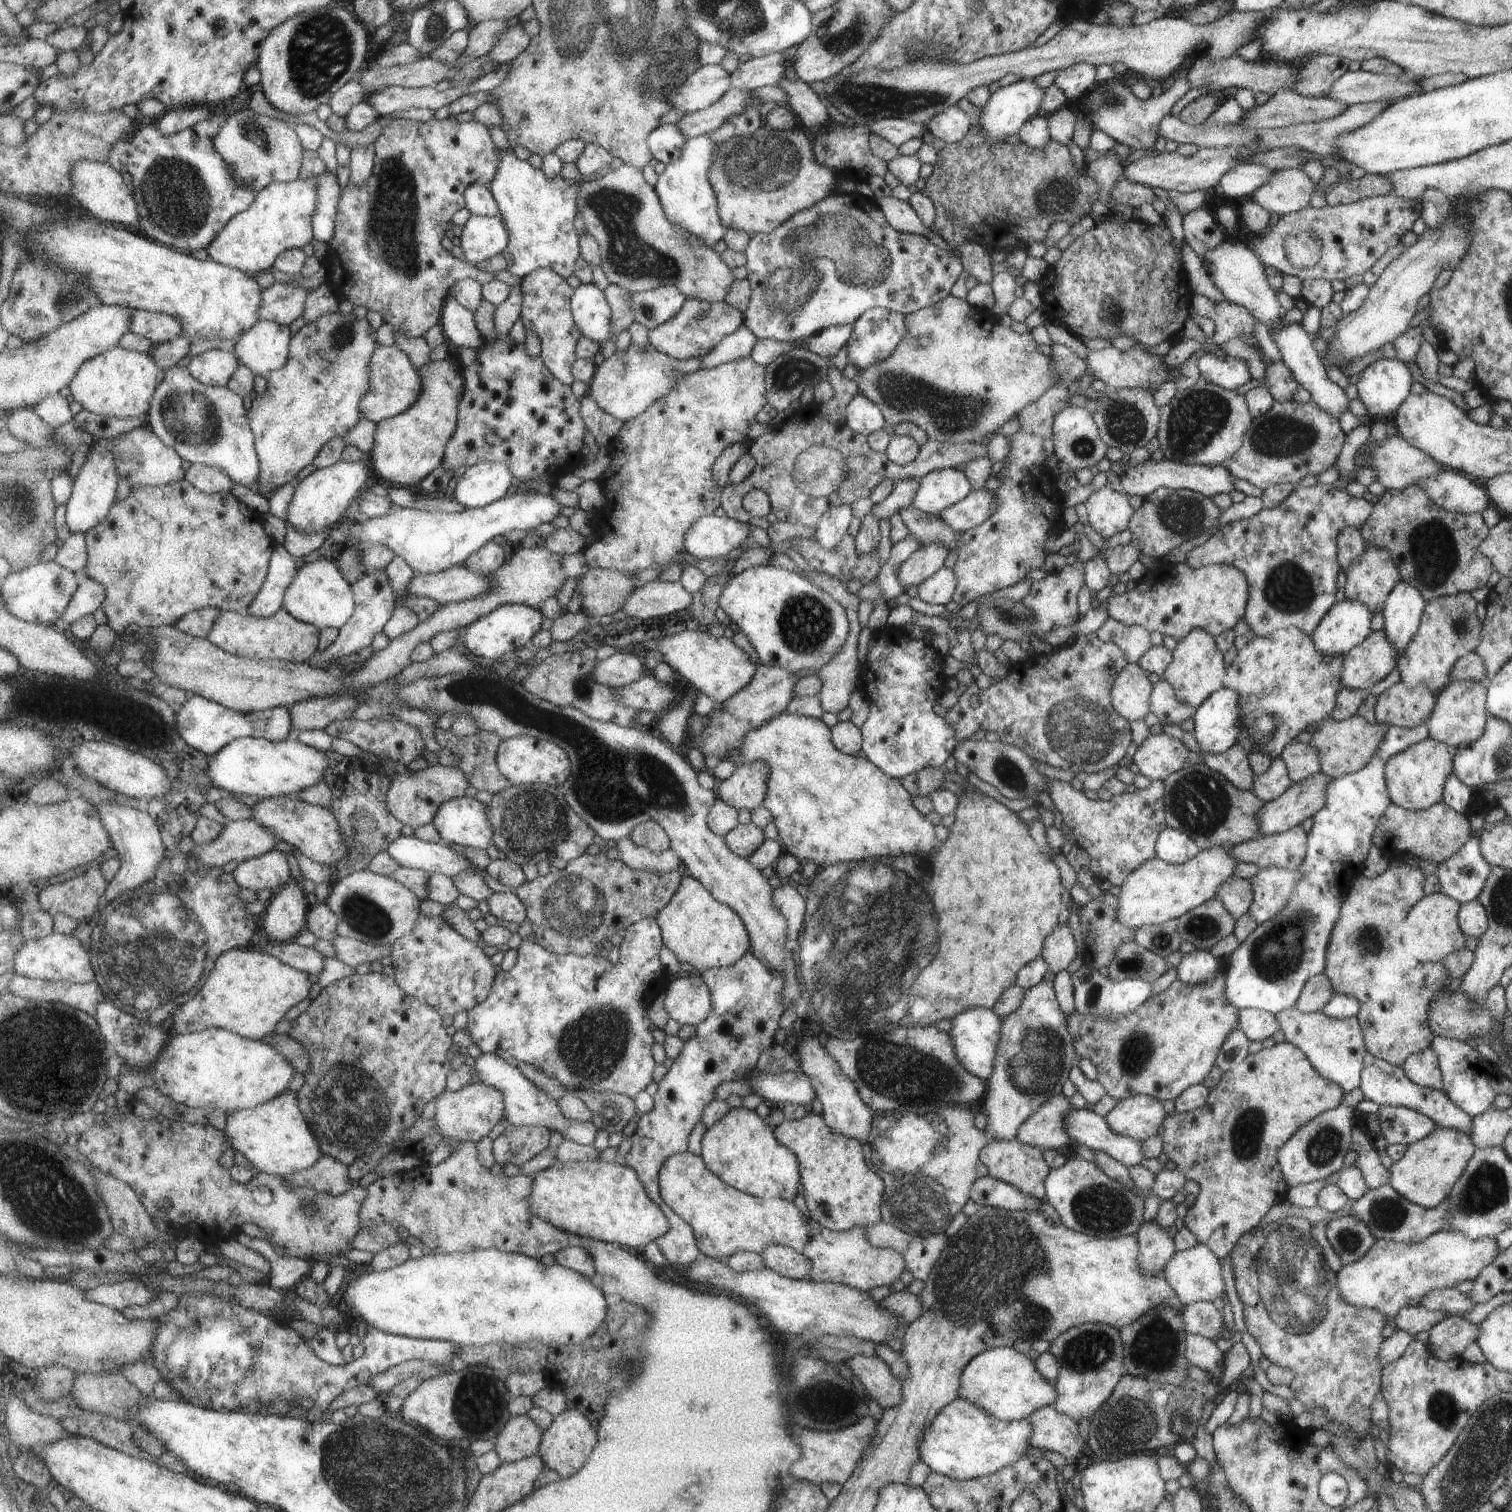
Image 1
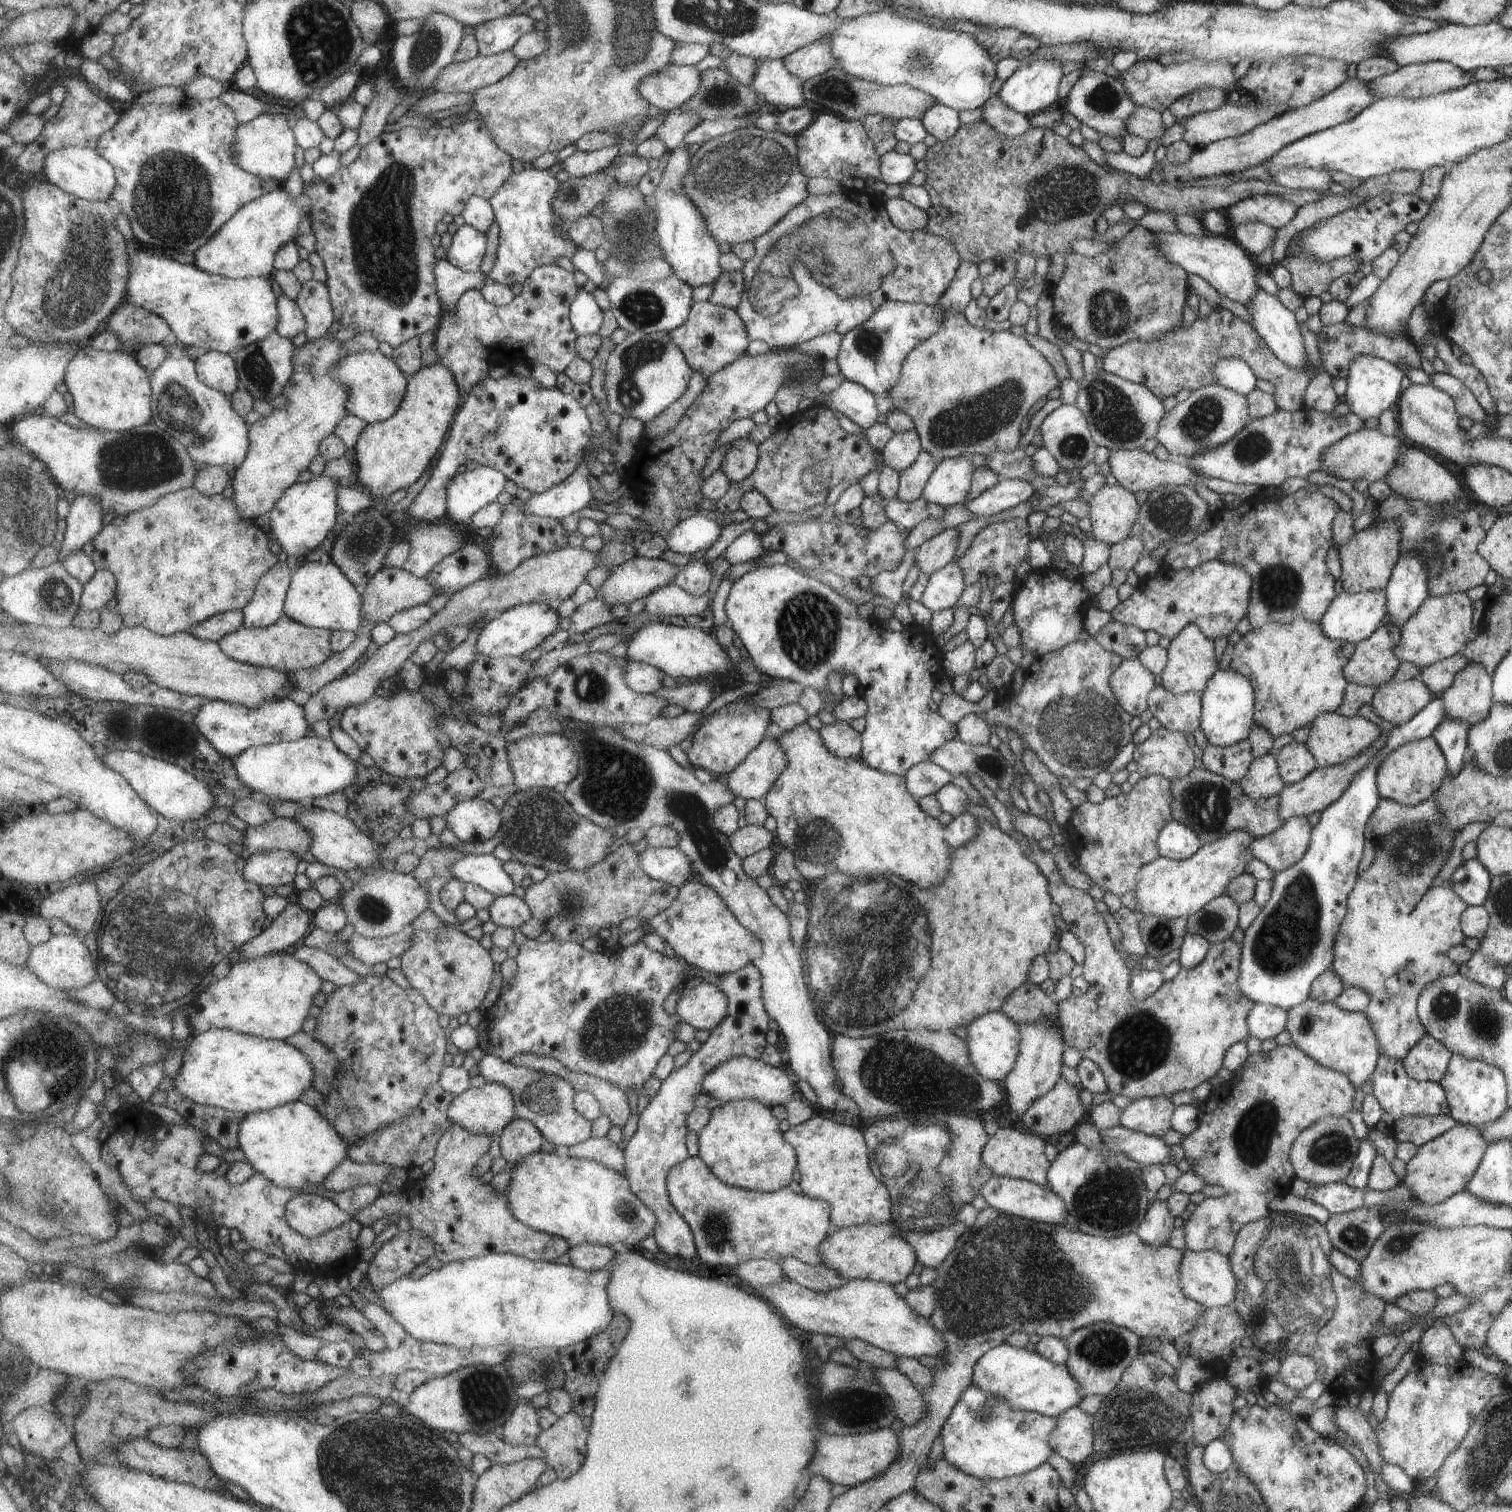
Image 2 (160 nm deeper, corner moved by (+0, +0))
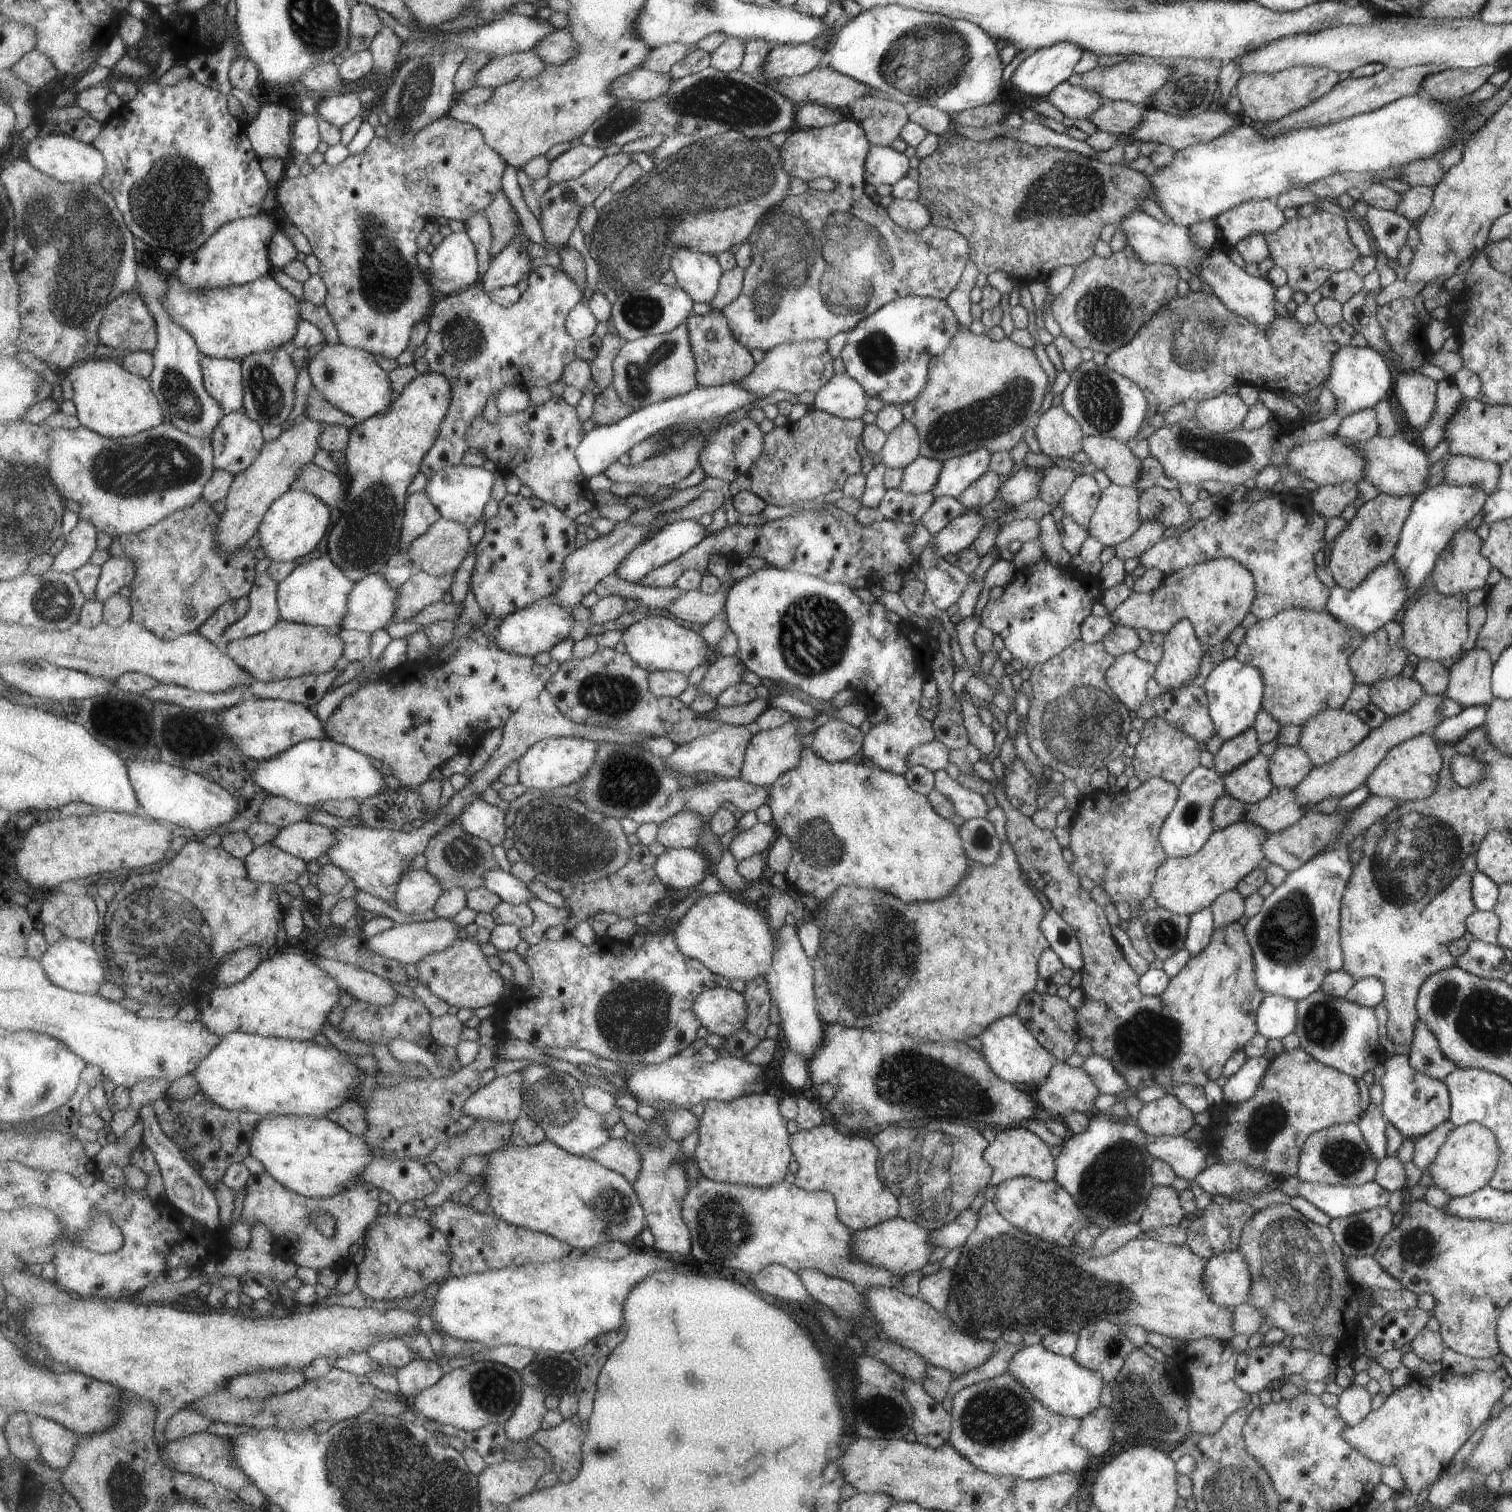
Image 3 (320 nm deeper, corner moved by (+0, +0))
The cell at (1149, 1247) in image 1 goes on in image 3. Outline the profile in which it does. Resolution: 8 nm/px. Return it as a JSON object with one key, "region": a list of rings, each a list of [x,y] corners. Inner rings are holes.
{"region":[[[1154,1185],[1147,1197],[1142,1217],[1138,1220],[1140,1232],[1175,1226],[1184,1217],[1184,1214],[1178,1192],[1171,1187]]]}

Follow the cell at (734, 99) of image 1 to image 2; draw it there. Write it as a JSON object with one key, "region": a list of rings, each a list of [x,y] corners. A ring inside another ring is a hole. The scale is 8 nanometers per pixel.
{"region":[[[670,111],[665,122],[658,126],[653,136],[662,140],[672,152],[683,144],[686,134],[700,122],[699,113]]]}

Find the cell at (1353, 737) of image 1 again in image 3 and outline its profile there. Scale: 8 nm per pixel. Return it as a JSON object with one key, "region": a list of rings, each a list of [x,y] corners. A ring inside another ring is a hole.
{"region":[[[1342,708],[1325,709],[1314,714],[1300,726],[1297,745],[1309,755],[1313,767],[1318,767],[1357,745],[1367,736],[1370,729],[1356,713],[1348,713]]]}

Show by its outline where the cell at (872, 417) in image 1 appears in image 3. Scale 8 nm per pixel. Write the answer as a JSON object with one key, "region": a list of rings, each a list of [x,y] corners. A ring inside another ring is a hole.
{"region":[[[837,373],[833,374],[830,380],[823,384],[823,386],[821,386],[821,388],[814,394],[812,408],[828,412],[839,418],[859,419],[860,416],[867,411],[865,408],[867,399],[864,390],[857,381],[854,381],[845,373]]]}

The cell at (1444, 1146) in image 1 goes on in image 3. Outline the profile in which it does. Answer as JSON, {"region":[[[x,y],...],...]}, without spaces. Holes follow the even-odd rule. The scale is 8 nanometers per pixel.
{"region":[[[1469,1121],[1453,1127],[1426,1168],[1431,1174],[1433,1185],[1437,1185],[1437,1188],[1446,1192],[1450,1198],[1462,1197],[1474,1193],[1491,1182],[1498,1166],[1497,1156],[1499,1156],[1499,1147],[1493,1132],[1481,1123]]]}

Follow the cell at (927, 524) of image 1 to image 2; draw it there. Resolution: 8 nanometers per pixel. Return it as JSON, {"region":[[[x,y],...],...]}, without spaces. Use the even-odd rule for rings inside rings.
{"region":[[[896,496],[884,502],[884,513],[889,521],[905,530],[912,529],[923,519],[938,518],[943,514],[944,508],[919,496],[912,501],[902,501]]]}

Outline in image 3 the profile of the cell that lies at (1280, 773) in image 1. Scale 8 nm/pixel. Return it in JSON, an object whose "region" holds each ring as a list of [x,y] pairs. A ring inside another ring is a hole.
{"region":[[[1258,752],[1236,769],[1222,775],[1225,794],[1243,804],[1258,803],[1273,789],[1269,766],[1270,759]]]}

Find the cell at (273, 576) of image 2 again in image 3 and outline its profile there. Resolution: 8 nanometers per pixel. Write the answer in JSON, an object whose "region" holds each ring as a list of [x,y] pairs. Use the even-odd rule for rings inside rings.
{"region":[[[259,574],[256,585],[248,596],[251,605],[249,612],[224,630],[221,646],[265,632],[282,619],[277,596],[278,584],[271,576]]]}

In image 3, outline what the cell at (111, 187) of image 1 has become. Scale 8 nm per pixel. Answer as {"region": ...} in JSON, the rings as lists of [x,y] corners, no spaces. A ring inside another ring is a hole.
{"region":[[[50,132],[44,138],[35,137],[26,147],[26,157],[45,174],[61,182],[80,182],[81,185],[99,184],[106,173],[104,154],[93,144],[73,138],[71,135]]]}

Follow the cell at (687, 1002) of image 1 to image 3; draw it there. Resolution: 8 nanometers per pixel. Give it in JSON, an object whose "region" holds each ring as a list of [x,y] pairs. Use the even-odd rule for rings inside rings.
{"region":[[[713,987],[702,992],[694,1002],[695,1014],[701,1019],[702,1026],[709,1032],[728,1039],[738,1033],[748,1020],[748,1002],[743,993],[735,992],[729,987]]]}

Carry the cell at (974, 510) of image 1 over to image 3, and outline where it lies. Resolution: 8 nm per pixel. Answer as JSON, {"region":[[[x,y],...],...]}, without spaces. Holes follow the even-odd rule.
{"region":[[[1026,466],[1020,468],[1003,482],[1003,486],[999,488],[999,498],[1002,498],[1007,504],[1017,506],[1031,498],[1039,497],[1040,480],[1039,469],[1031,469]]]}

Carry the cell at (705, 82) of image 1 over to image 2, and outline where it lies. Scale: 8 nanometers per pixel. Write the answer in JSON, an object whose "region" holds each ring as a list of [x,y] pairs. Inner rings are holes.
{"region":[[[671,63],[645,77],[642,85],[639,85],[639,92],[653,109],[679,110],[697,92],[702,74],[695,65]]]}

